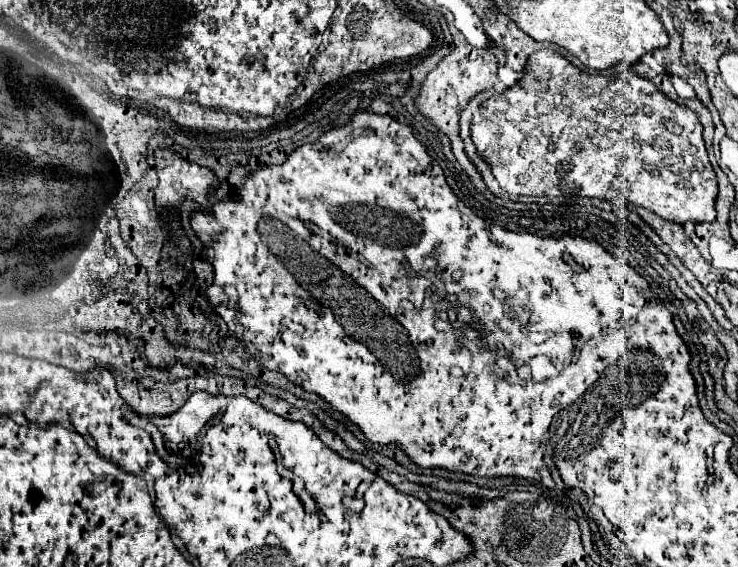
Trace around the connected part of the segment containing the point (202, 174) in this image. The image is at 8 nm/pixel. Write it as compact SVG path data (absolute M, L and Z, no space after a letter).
M158 148L154 156L160 180L154 192L160 210L178 206L182 198L192 198L200 206L206 206L206 190L216 186L216 176L208 168L184 160L170 148Z

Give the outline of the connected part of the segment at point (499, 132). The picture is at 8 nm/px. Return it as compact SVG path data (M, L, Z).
M540 50L534 52L528 58L528 68L524 70L524 78L518 80L512 88L506 92L488 98L474 114L472 118L472 140L478 148L478 152L484 156L484 160L490 164L494 178L506 190L508 194L522 194L522 196L588 196L588 198L604 198L604 200L614 200L614 198L628 198L636 206L642 206L646 210L656 212L664 220L672 220L678 224L686 222L714 222L716 210L714 202L718 196L718 180L714 174L714 168L708 160L704 140L702 140L702 124L698 122L698 116L682 106L664 96L650 80L640 78L634 72L622 72L614 76L604 76L604 74L586 74L572 66L564 56L560 56L554 50Z

